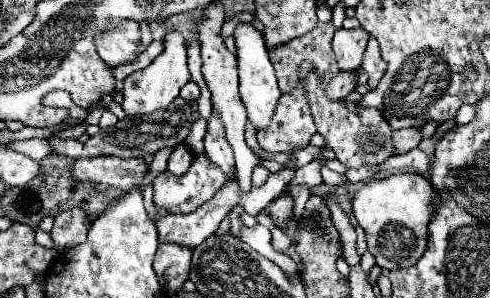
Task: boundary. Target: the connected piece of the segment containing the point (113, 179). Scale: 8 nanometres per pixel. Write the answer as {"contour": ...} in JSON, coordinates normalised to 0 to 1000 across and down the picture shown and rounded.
{"contour":[[[194,527],[157,534],[149,554],[149,594],[161,607],[198,607],[243,628],[251,641],[284,621],[300,581],[300,540],[288,527]]]}

